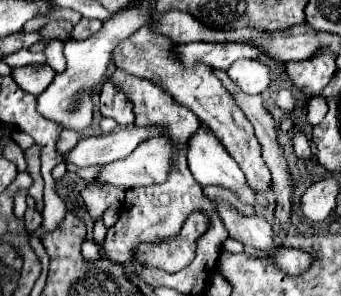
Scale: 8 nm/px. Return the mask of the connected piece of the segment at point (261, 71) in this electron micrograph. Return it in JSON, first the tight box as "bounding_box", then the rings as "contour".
{"bounding_box":[228,59,272,95],"contour":[[[238,59],[228,69],[228,75],[248,95],[260,95],[272,83],[270,67],[254,59]]]}

